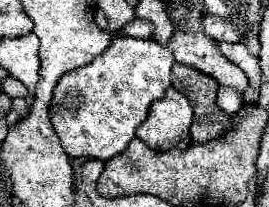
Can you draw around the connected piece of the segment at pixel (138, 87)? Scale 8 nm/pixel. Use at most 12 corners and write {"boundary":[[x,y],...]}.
{"boundary":[[116,37],[62,75],[50,121],[70,157],[120,155],[174,55]]}

